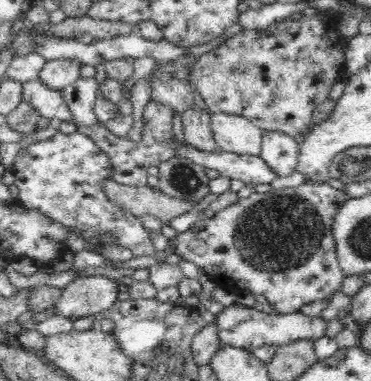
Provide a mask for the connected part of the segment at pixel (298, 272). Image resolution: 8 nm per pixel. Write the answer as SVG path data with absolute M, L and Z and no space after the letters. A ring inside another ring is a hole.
M305 180L296 188L272 188L265 193L253 192L249 197L239 199L239 201L225 207L225 209L217 211L213 217L207 217L207 219L197 221L192 228L178 233L175 239L170 241L169 245L171 245L176 255L181 256L183 260L195 263L215 284L223 287L227 285L229 287L238 287L241 291L249 291L253 296L264 295L267 298L267 303L273 305L278 313L297 313L303 305L309 305L309 303L315 303L321 299L329 299L329 297L333 297L333 293L337 289L342 289L342 283L344 281L343 272L341 272L339 262L337 262L337 248L335 248L335 240L333 240L331 226L334 215L338 213L338 209L342 207L347 199L347 195L342 190L335 189L328 183L315 183L308 180Z

